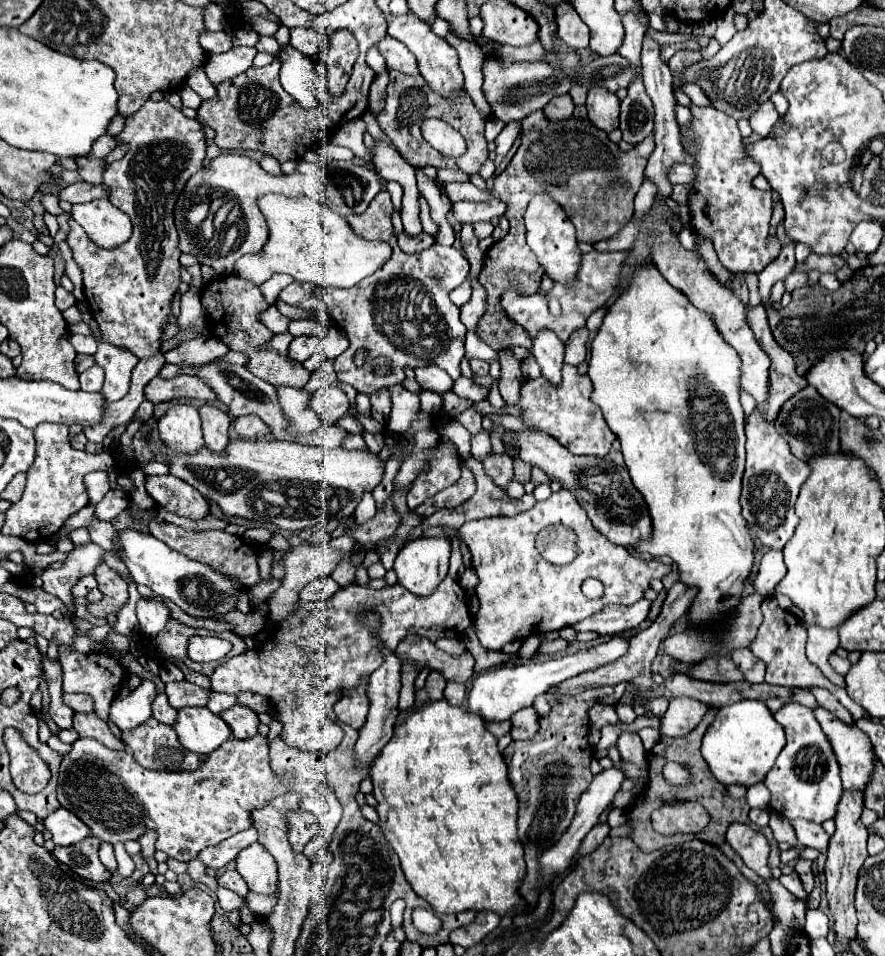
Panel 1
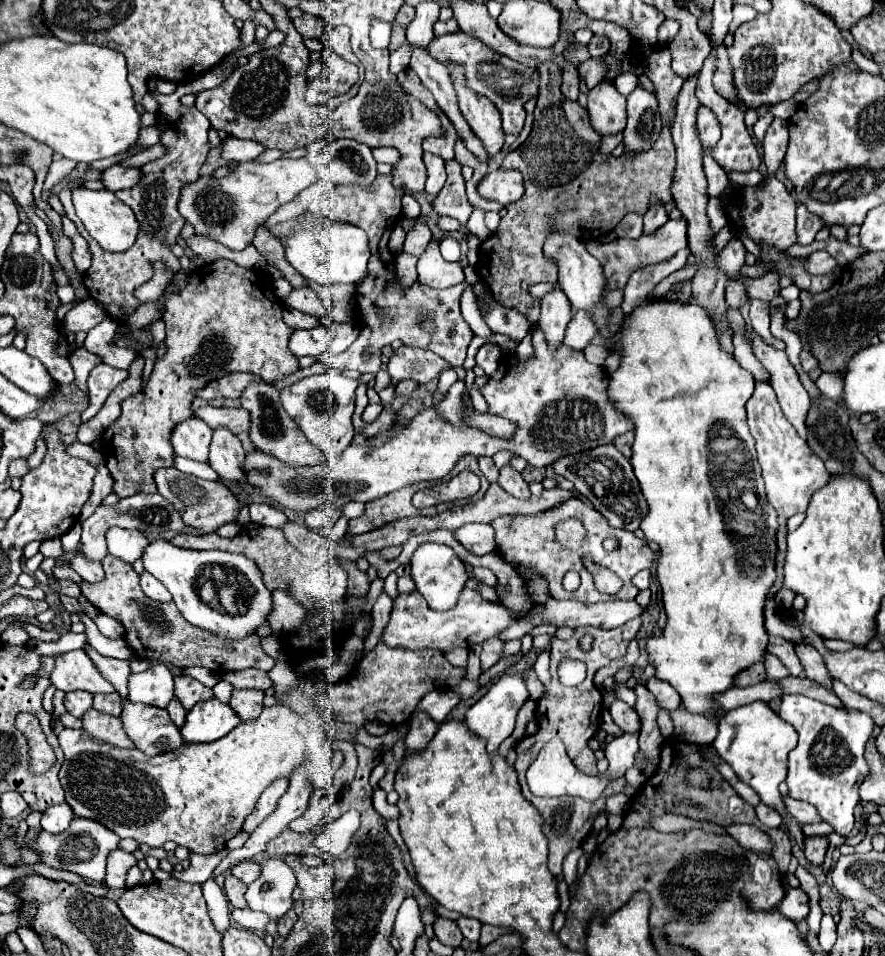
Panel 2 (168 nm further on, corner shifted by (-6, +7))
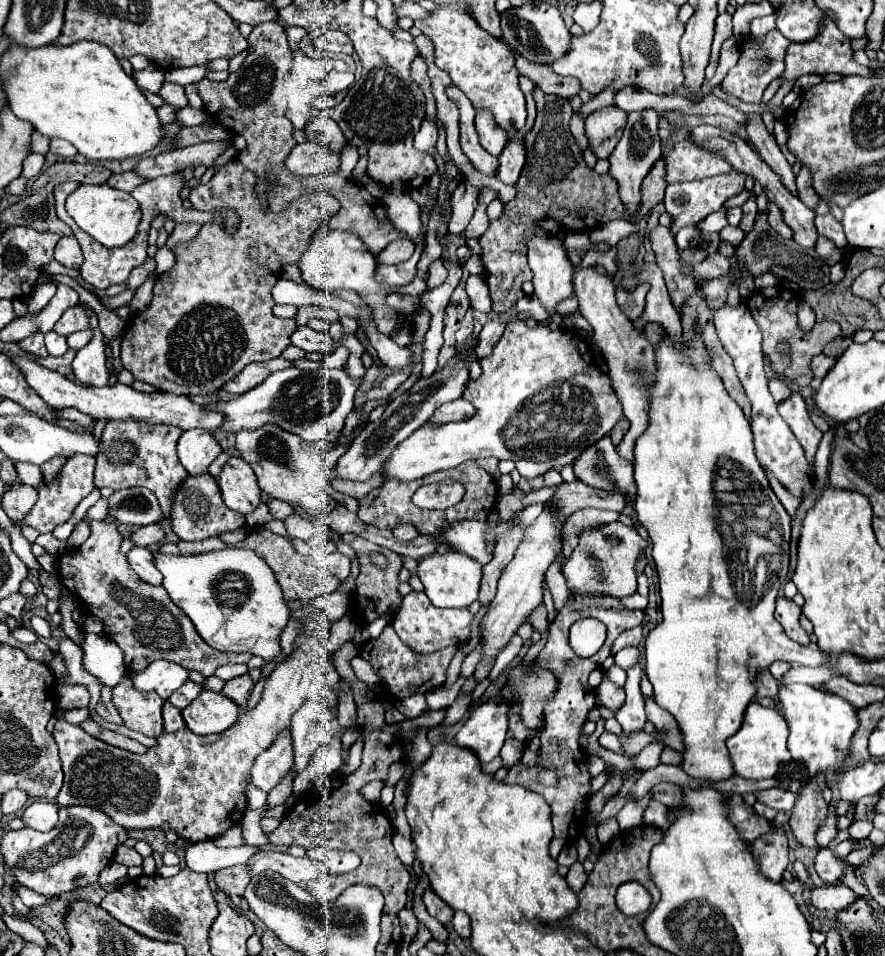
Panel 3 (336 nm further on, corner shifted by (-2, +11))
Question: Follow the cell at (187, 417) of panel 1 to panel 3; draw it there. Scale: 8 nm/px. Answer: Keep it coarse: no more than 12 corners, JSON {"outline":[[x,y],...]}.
{"outline":[[185,430],[179,460],[193,476],[223,452],[207,430]]}

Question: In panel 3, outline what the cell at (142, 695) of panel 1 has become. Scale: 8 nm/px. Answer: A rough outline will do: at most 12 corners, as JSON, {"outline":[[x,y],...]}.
{"outline":[[155,660],[131,678],[139,692],[167,700],[187,680],[179,664]]}

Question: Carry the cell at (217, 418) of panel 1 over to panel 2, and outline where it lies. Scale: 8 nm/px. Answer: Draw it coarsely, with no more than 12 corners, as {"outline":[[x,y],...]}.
{"outline":[[219,428],[209,464],[221,480],[245,486],[245,452],[235,434]]}

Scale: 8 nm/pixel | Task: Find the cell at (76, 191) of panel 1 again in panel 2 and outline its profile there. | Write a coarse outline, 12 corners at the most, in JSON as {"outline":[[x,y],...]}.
{"outline":[[111,166],[101,174],[107,190],[133,188],[141,168]]}

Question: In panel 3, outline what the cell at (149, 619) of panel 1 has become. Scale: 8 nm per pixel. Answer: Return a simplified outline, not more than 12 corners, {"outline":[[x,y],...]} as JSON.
{"outline":[[133,548],[127,560],[135,574],[159,586],[163,576],[153,566],[149,548]]}

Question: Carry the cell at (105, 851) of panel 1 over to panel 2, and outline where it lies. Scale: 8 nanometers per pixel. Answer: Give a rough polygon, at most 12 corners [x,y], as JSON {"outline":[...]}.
{"outline":[[121,848],[107,860],[107,888],[125,888],[125,876],[137,858]]}

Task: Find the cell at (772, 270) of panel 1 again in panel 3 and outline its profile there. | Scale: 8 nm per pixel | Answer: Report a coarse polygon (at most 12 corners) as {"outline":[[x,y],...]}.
{"outline":[[801,168],[797,198],[815,212],[819,198],[811,188],[811,174]]}

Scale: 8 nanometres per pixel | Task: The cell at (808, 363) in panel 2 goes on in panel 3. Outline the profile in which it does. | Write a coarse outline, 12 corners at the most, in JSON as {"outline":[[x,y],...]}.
{"outline":[[815,356],[811,360],[813,376],[823,378],[835,364],[835,358]]}

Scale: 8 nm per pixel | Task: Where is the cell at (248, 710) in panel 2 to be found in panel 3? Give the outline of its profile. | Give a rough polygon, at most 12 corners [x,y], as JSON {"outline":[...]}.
{"outline":[[251,676],[229,680],[223,694],[239,708],[247,706],[253,684]]}

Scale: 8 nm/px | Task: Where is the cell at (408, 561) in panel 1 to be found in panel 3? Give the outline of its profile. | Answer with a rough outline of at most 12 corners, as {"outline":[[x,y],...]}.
{"outline":[[461,552],[417,562],[437,608],[477,600],[481,564]]}

